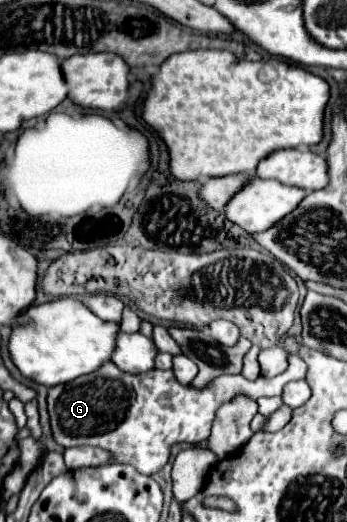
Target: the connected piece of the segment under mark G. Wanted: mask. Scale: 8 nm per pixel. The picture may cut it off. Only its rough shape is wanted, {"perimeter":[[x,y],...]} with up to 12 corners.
{"perimeter":[[114,363],[48,391],[62,447],[142,475],[210,435],[222,401],[280,395],[306,363],[206,389]]}

